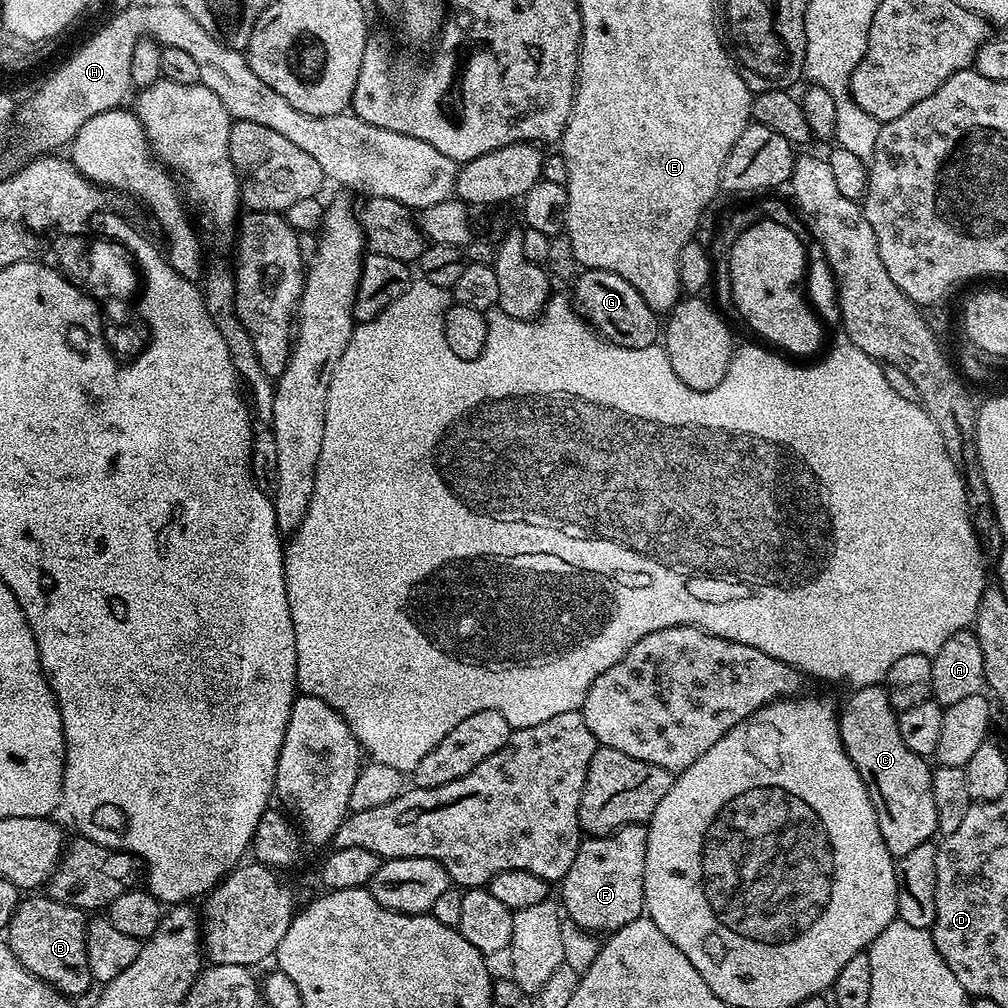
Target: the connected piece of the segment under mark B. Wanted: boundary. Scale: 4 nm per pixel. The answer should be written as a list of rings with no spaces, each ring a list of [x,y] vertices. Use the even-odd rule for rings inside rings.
[[[40,894],[25,895],[14,910],[6,929],[8,945],[30,974],[65,996],[77,998],[94,984],[86,954],[89,917],[82,908],[63,904],[47,894],[36,895]]]

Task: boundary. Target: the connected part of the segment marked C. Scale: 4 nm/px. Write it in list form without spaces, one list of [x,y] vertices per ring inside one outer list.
[[[871,684],[855,689],[851,695],[844,708],[842,704],[838,712],[840,737],[848,757],[852,759],[864,785],[868,787],[874,814],[878,814],[878,830],[882,830],[882,838],[890,854],[899,858],[910,854],[914,846],[929,843],[937,835],[938,810],[934,810],[933,769],[928,768],[929,761],[925,757],[914,754],[914,750],[910,750],[906,742],[902,742],[902,734],[898,734],[898,713],[890,702],[887,687]]]

